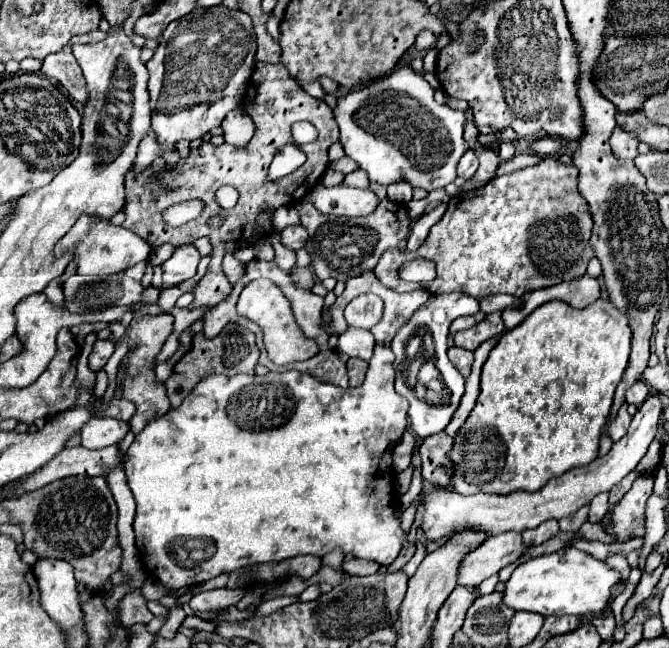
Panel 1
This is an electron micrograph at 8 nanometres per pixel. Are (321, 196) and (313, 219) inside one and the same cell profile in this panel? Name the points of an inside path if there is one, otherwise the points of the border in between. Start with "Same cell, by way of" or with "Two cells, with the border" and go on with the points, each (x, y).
Two cells, with the border (305, 200), (308, 200), (324, 215), (344, 217), (369, 215), (376, 209), (379, 203)

